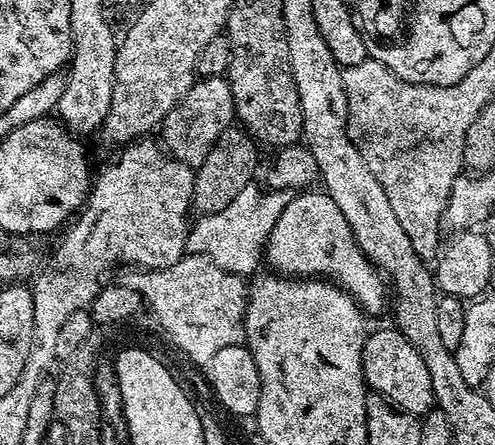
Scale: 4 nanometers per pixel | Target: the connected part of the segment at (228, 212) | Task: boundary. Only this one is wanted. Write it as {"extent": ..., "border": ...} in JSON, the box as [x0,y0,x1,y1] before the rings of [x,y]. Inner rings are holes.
{"extent":[186,182,298,275],"border":[[[257,182],[246,185],[218,213],[199,216],[189,228],[186,249],[192,253],[206,253],[219,267],[224,267],[228,272],[236,274],[250,275],[258,265],[267,246],[269,234],[277,224],[278,217],[281,216],[282,209],[294,201],[298,193],[297,188],[287,187],[278,190],[271,188],[264,193]],[[252,272],[252,273],[250,273]]]}

